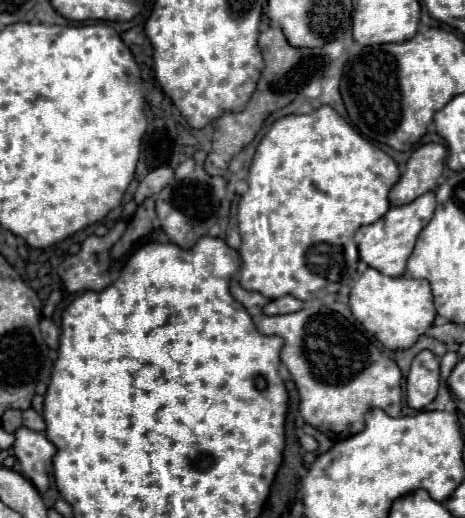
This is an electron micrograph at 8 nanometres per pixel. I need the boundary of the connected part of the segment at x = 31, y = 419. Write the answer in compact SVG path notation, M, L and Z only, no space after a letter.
M26 409L22 413L22 419L24 419L24 427L28 427L32 431L40 431L42 433L46 429L46 423L44 423L42 415L38 415L34 409Z

